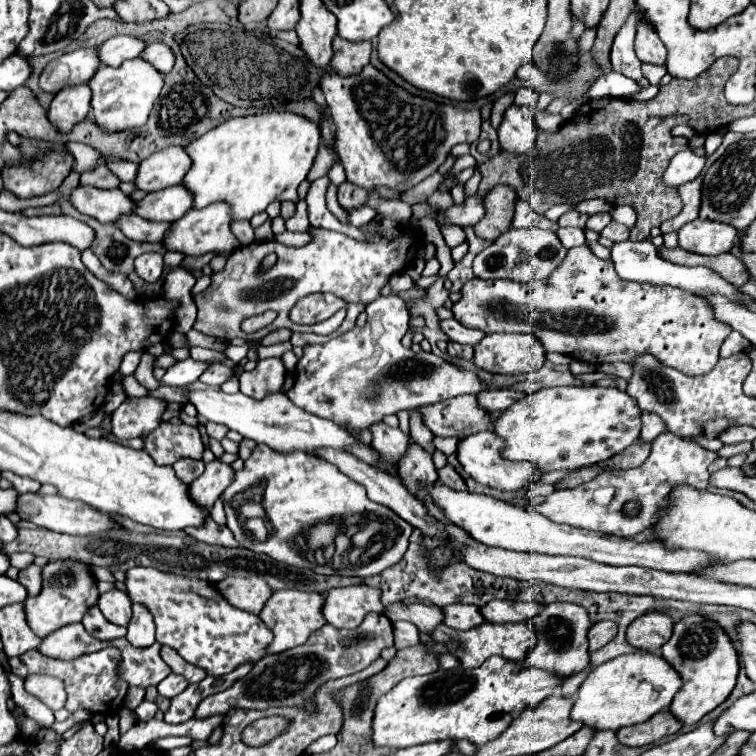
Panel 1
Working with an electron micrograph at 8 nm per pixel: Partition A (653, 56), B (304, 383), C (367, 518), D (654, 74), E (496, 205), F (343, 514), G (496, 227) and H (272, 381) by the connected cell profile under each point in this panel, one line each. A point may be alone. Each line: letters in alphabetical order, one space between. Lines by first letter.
A
B
C F
D
E G
H

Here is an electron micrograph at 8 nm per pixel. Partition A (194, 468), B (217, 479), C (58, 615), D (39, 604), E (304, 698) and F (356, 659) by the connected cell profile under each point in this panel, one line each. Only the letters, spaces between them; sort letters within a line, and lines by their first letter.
A
B
C D
E F

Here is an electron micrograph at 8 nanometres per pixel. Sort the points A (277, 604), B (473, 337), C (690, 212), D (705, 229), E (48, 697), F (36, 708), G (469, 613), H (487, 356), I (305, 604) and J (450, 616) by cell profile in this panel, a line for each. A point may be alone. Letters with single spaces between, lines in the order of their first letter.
A I
B
C
D
E
F
G J
H

